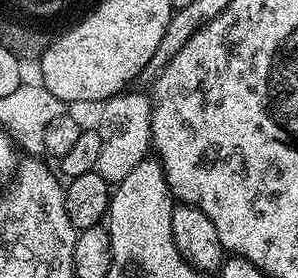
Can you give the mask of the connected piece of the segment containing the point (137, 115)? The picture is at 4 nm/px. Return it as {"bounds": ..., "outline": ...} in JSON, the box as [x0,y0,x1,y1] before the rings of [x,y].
{"bounds":[96,91,151,184],"outline":[[[125,91],[108,98],[99,107],[100,114],[96,129],[100,136],[100,157],[97,172],[104,176],[106,182],[117,184],[128,176],[136,165],[143,161],[151,151],[151,104],[147,93],[140,94]]]}

